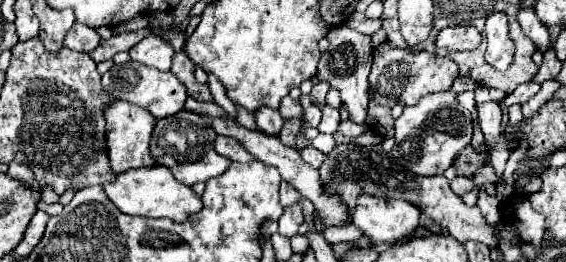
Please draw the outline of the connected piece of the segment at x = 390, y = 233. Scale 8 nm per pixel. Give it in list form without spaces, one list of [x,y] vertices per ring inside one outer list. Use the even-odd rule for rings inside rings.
[[[361,195],[351,219],[375,245],[393,245],[405,241],[419,227],[419,209],[401,199]]]

